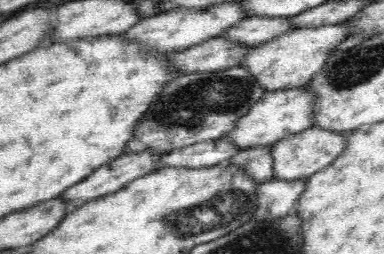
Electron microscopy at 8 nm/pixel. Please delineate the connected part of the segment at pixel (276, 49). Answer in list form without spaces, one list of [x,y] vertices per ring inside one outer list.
[[[347,22],[289,30],[267,43],[250,48],[239,66],[247,68],[249,75],[253,76],[253,80],[257,80],[265,92],[307,86],[315,73],[323,69],[329,55],[335,52],[335,47],[339,47],[347,39],[347,35],[349,35]]]

